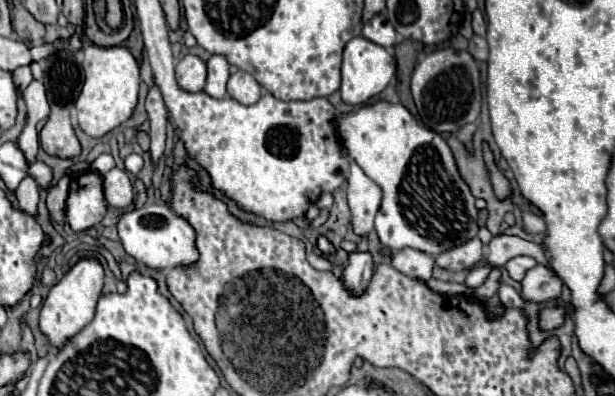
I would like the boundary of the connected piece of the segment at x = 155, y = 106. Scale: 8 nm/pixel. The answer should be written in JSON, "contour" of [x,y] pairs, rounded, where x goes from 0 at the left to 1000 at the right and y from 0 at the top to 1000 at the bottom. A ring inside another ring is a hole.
{"contour":[[[250,212],[237,242],[237,283],[244,303],[244,394],[250,409],[263,399],[267,384],[267,359],[270,359],[270,298],[273,278],[267,268],[263,237],[257,217]]]}

